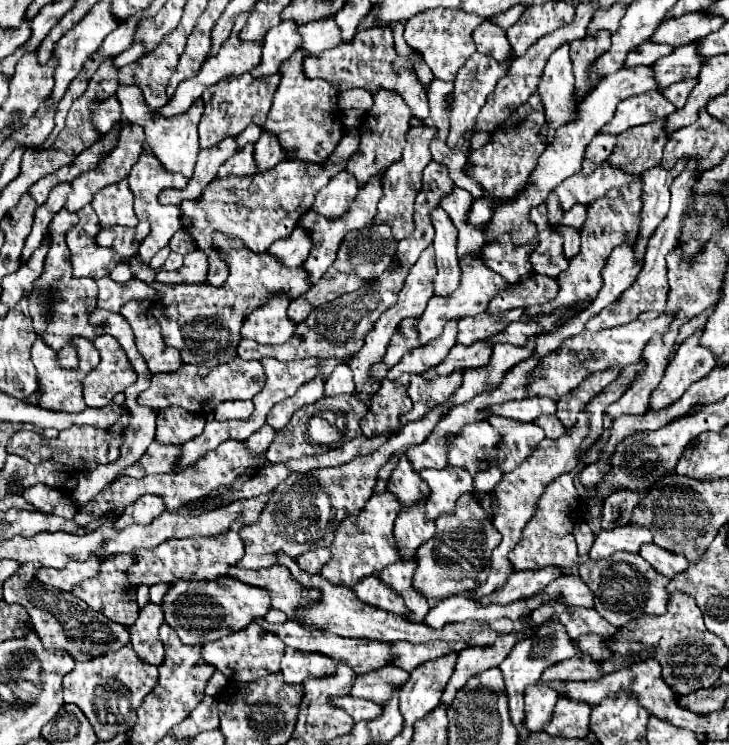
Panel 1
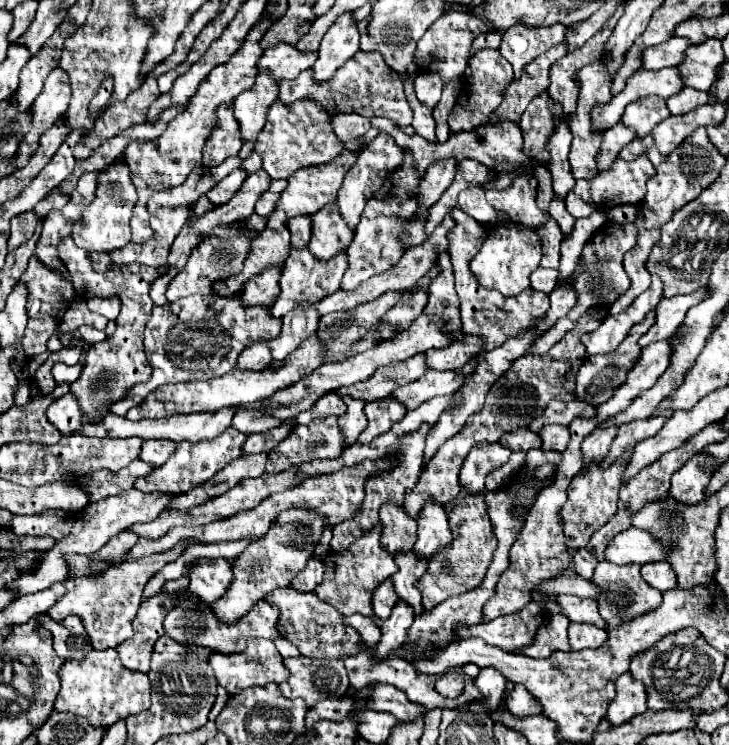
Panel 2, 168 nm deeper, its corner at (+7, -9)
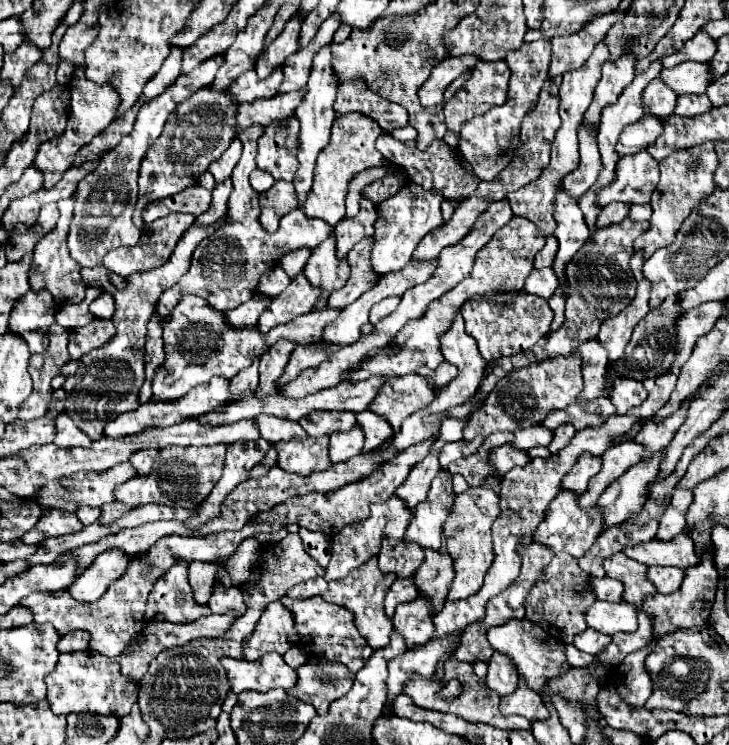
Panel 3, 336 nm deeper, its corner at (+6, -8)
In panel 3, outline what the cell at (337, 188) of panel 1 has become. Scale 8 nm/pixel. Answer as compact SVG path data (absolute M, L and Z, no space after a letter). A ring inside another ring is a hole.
M334 231L328 235L328 239L318 245L316 249L312 249L310 259L304 267L304 273L308 277L308 281L312 285L318 285L324 289L322 301L316 303L314 309L322 309L326 307L326 299L334 289L340 289L350 273L348 261L346 259L338 259L336 255L336 247L334 247Z

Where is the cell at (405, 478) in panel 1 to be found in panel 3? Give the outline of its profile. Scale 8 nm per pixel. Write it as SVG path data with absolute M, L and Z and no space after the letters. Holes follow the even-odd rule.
M382 537L382 547L378 553L380 571L394 571L398 577L410 577L422 561L424 553L422 547L418 547L418 543L402 541L398 545L390 545L390 541Z

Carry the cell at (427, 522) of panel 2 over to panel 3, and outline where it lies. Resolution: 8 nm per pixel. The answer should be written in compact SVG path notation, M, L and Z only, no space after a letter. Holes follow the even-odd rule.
M424 551L424 563L412 575L416 587L430 597L434 603L434 613L442 609L444 597L454 579L454 561L442 551Z

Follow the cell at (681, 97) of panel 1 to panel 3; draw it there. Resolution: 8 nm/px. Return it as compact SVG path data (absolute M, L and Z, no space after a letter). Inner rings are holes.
M682 95L682 97L678 97L674 115L696 117L696 115L702 115L710 109L712 109L712 103L710 103L708 95Z

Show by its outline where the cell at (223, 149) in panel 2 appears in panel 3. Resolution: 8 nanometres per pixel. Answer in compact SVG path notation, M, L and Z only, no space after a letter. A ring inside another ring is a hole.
M236 137L230 143L230 147L220 155L220 159L216 159L214 163L210 163L210 167L208 167L208 171L216 177L216 181L224 181L226 177L232 175L232 169L238 163L240 153L242 153L242 141Z

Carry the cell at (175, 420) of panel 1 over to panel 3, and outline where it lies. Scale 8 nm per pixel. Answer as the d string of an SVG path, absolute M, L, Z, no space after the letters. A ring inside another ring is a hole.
M146 449L146 451L136 451L132 457L130 457L130 463L134 465L136 473L138 475L148 475L152 471L152 465L156 461L156 457L160 455L160 451L154 451L154 449Z

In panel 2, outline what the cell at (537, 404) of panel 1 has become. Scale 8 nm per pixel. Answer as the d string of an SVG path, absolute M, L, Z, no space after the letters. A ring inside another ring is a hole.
M573 400L573 402L549 402L549 408L545 408L545 412L541 414L541 418L537 418L529 430L539 432L545 424L563 424L569 426L575 418L593 418L597 416L597 406L593 404L585 404L583 400Z

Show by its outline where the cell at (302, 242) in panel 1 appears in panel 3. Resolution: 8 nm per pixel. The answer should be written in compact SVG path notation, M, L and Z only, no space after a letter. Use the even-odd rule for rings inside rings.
M254 297L248 303L242 303L242 307L236 307L234 311L226 311L226 321L232 327L248 327L258 323L258 315L270 307L272 297Z

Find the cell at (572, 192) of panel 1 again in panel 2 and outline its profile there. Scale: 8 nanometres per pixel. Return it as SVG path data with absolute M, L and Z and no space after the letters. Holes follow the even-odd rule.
M637 156L631 162L617 158L611 164L611 168L599 172L595 178L577 180L575 190L569 192L569 196L565 198L565 206L571 212L571 216L585 218L595 210L609 210L609 208L619 206L619 204L639 204L639 202L643 202L643 198L647 194L645 184L647 184L649 178L653 178L653 174L655 174L655 168L653 168L653 164L649 162L647 156Z

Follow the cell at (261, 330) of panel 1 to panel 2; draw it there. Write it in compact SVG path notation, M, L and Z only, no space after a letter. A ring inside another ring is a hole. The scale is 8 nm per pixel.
M253 344L253 348L247 348L247 350L239 356L237 368L261 372L261 370L269 368L269 362L271 362L269 346L267 346L267 344Z

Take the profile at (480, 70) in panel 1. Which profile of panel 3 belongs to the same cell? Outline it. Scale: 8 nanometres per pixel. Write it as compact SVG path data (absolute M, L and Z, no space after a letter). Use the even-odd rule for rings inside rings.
M400 189L398 195L382 201L378 205L378 219L376 219L376 243L372 247L372 267L376 273L386 275L390 271L398 271L406 267L406 263L412 257L414 247L420 243L420 239L430 233L432 229L440 227L444 223L442 213L440 213L440 203L442 195L426 189Z

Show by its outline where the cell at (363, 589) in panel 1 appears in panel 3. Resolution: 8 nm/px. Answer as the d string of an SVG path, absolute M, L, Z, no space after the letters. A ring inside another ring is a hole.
M396 579L386 593L386 599L384 599L386 615L392 617L398 603L408 603L408 601L416 599L416 595L418 595L418 587L414 585L412 579Z

